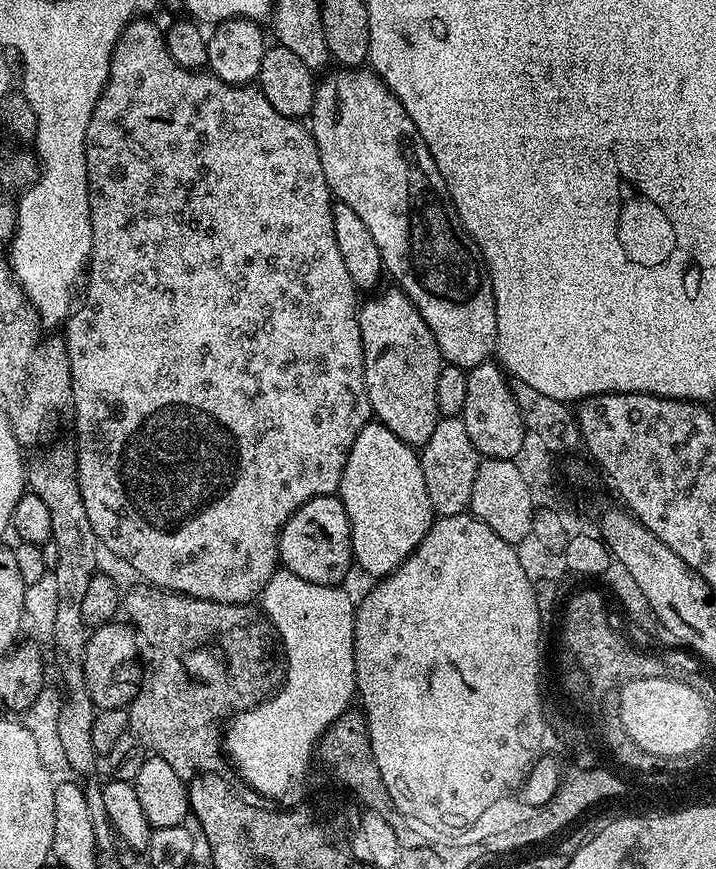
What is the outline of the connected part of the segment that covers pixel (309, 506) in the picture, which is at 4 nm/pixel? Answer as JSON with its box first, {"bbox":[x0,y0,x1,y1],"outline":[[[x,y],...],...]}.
{"bbox":[279,495,353,584],"outline":[[[339,495],[316,496],[307,500],[280,529],[279,563],[287,571],[319,584],[341,583],[340,579],[353,567],[352,527]]]}

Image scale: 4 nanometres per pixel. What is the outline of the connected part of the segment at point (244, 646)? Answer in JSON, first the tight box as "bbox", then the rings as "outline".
{"bbox":[122,582,278,782],"outline":[[[136,582],[129,592],[125,591],[122,596],[122,612],[126,617],[127,623],[134,629],[139,643],[142,645],[142,660],[148,665],[143,665],[142,675],[138,680],[138,687],[127,705],[128,726],[134,733],[137,740],[151,755],[160,756],[186,782],[199,772],[220,772],[223,764],[226,764],[225,757],[222,755],[222,728],[216,725],[220,719],[223,721],[229,714],[243,712],[245,708],[252,708],[260,703],[277,687],[278,684],[278,640],[274,635],[274,629],[268,623],[268,617],[264,615],[259,607],[247,604],[219,604],[213,600],[199,600],[193,596],[183,596],[181,592],[167,592],[164,588],[155,588],[147,582]]]}

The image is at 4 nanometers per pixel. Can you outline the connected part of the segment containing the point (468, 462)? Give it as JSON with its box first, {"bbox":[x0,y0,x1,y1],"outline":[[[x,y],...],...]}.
{"bbox":[419,416,482,517],"outline":[[[446,416],[437,419],[434,434],[419,453],[422,478],[425,479],[426,494],[430,496],[430,506],[437,517],[462,516],[469,511],[470,494],[474,490],[474,474],[482,459],[460,416]]]}

